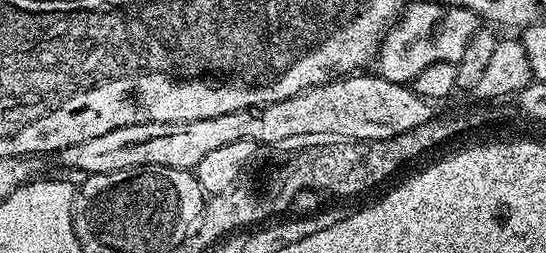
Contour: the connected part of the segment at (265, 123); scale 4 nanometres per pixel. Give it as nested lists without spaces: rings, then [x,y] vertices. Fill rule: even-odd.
[[[353,73],[259,109],[222,113],[222,117],[206,117],[206,121],[139,123],[110,129],[110,133],[102,133],[102,137],[90,137],[90,141],[78,141],[78,145],[62,149],[58,159],[62,166],[72,171],[84,171],[85,176],[128,171],[131,167],[146,165],[192,171],[206,153],[234,141],[267,145],[286,141],[286,137],[302,137],[302,133],[333,134],[351,140],[398,137],[430,122],[434,118],[432,107],[429,100],[405,84],[386,81],[375,73]]]

